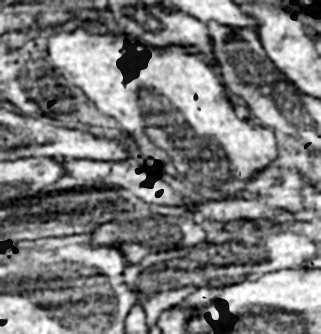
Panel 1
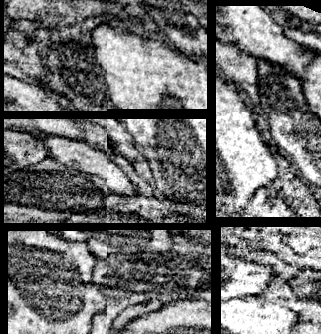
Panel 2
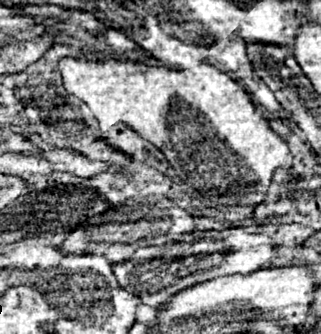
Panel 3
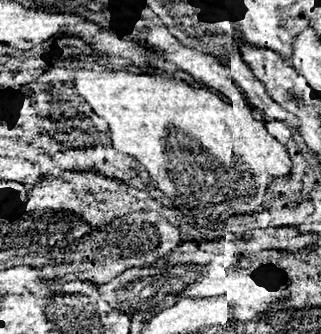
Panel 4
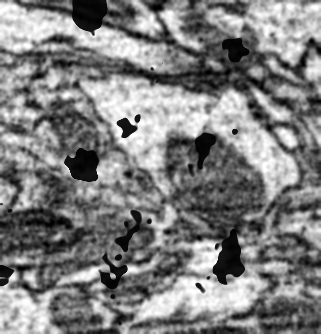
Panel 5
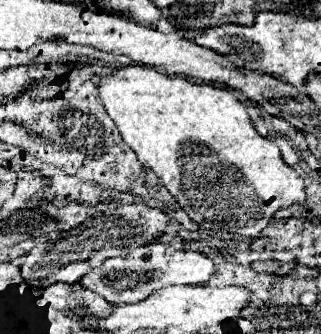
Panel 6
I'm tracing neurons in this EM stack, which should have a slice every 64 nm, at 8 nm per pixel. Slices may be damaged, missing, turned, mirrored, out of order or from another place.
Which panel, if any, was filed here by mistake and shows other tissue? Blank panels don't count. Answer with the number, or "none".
none

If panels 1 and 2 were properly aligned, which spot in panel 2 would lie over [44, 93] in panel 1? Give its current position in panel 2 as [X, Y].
[77, 71]

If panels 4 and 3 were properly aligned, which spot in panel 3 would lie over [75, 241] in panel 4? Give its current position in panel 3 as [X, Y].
[83, 222]

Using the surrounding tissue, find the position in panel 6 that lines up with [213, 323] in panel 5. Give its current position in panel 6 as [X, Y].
[210, 332]

